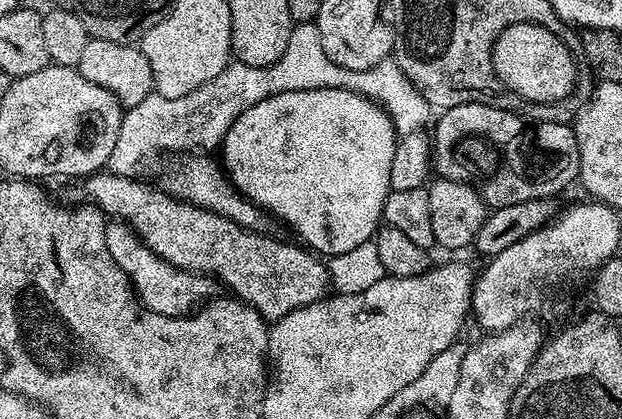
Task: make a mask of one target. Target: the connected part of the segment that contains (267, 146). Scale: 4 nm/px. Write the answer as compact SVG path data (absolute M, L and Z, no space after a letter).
M340 88L289 90L249 106L229 126L221 141L221 167L246 200L288 224L310 251L330 258L368 243L379 231L385 198L392 190L390 171L396 143L397 133L385 109L361 94Z

